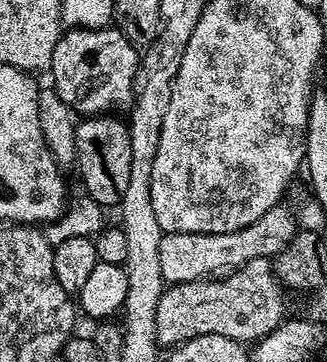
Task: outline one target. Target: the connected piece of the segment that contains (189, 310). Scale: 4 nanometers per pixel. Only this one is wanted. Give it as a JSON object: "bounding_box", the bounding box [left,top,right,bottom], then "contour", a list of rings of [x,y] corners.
{"bounding_box":[156,256,286,346],"contour":[[[266,256],[253,258],[245,262],[243,268],[222,278],[172,284],[157,302],[156,338],[163,346],[184,344],[205,334],[221,334],[240,342],[258,342],[286,319],[283,295],[284,289]]]}

